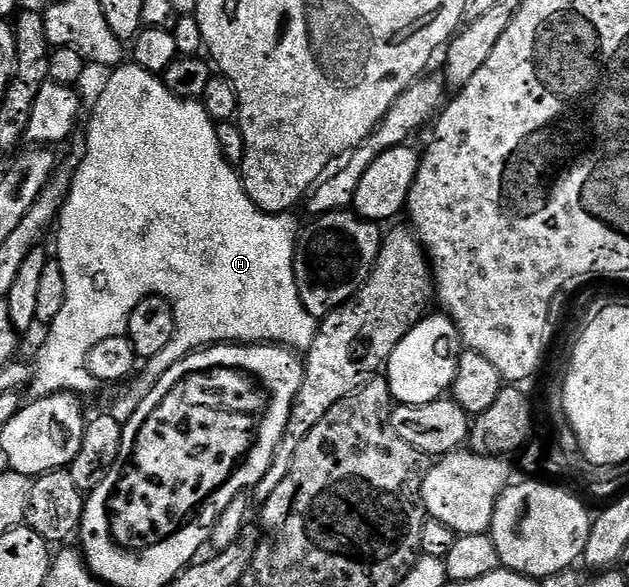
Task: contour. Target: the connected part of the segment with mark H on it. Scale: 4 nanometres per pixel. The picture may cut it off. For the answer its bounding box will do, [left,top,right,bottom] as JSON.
[30,62,318,426]

